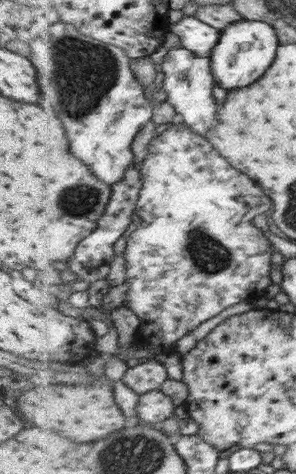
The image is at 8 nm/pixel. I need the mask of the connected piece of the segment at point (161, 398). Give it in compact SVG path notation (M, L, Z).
M159 389L142 394L136 409L138 416L145 424L161 426L163 420L175 414L175 408L173 397Z

